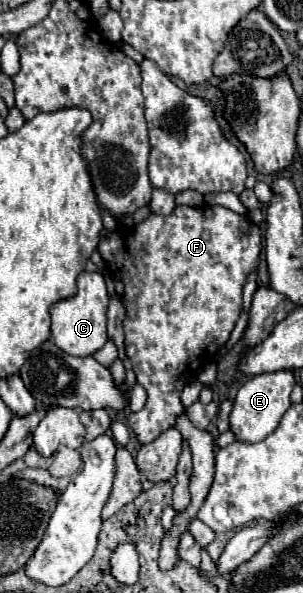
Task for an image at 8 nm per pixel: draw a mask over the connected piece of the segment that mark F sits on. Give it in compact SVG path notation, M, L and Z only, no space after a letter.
M177 206L169 216L149 214L149 218L137 224L129 234L101 232L99 252L109 268L113 268L115 278L125 284L125 352L133 360L137 382L147 390L147 404L129 416L129 428L141 444L149 444L175 426L175 420L185 414L185 406L181 404L185 384L227 344L243 310L243 284L259 266L261 230L247 216L235 214L225 206Z

